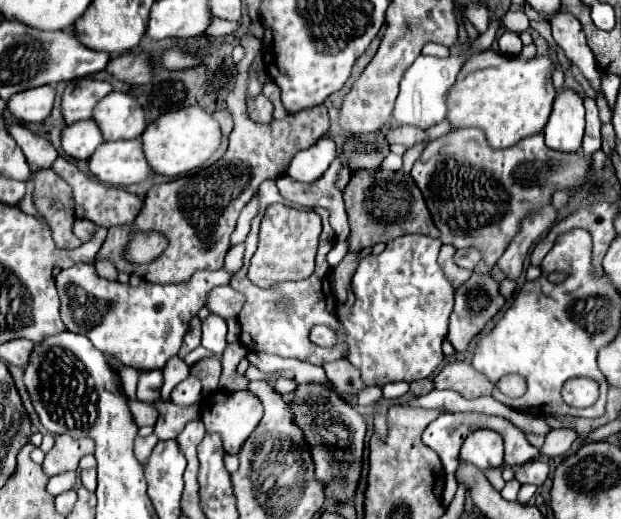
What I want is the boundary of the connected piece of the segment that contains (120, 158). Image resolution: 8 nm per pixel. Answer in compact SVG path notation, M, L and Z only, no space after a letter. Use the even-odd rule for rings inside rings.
M141 139L103 143L95 157L89 157L89 167L99 181L115 187L137 185L151 173Z

